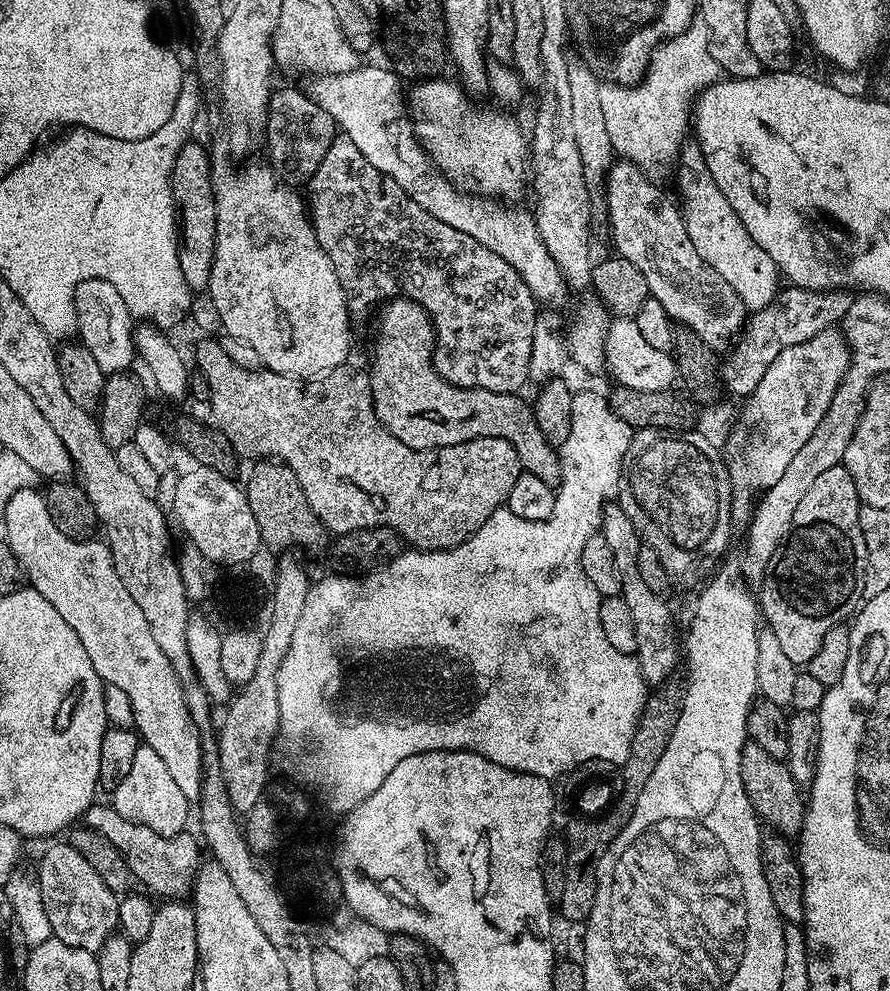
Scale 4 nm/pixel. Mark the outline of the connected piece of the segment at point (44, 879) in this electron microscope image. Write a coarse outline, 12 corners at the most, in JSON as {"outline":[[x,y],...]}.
{"outline":[[70,842],[35,874],[53,937],[99,953],[120,900]]}

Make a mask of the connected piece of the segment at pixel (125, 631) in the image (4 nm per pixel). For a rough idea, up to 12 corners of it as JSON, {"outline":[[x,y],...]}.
{"outline":[[39,491],[3,539],[66,618],[189,802],[202,733],[103,539],[72,540]]}

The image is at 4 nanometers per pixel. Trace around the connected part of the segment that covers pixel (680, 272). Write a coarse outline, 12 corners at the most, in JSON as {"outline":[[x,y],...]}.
{"outline":[[623,158],[608,171],[615,251],[711,348],[746,306],[694,250],[681,209]]}

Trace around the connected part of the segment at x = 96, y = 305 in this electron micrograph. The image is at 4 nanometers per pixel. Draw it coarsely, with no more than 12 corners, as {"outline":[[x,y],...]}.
{"outline":[[111,280],[78,282],[79,343],[103,372],[137,359],[134,312]]}

